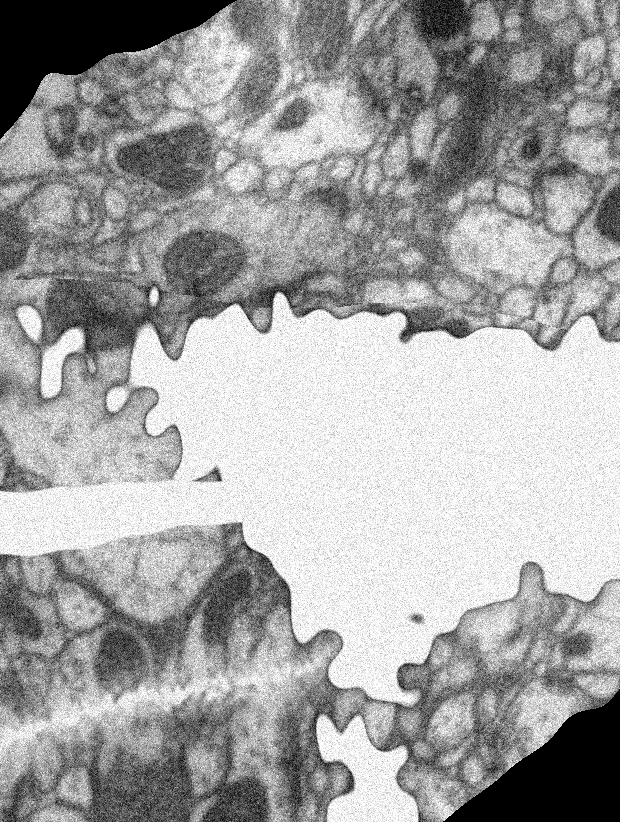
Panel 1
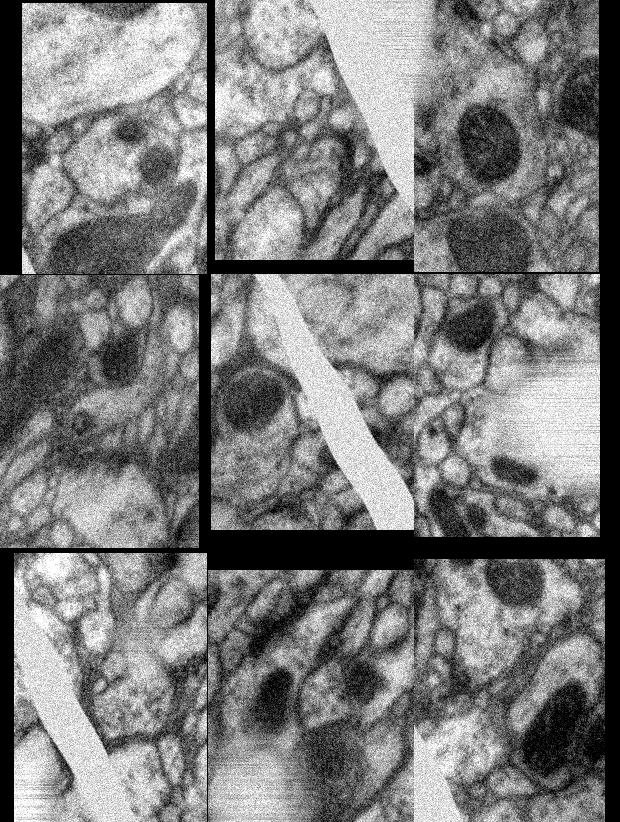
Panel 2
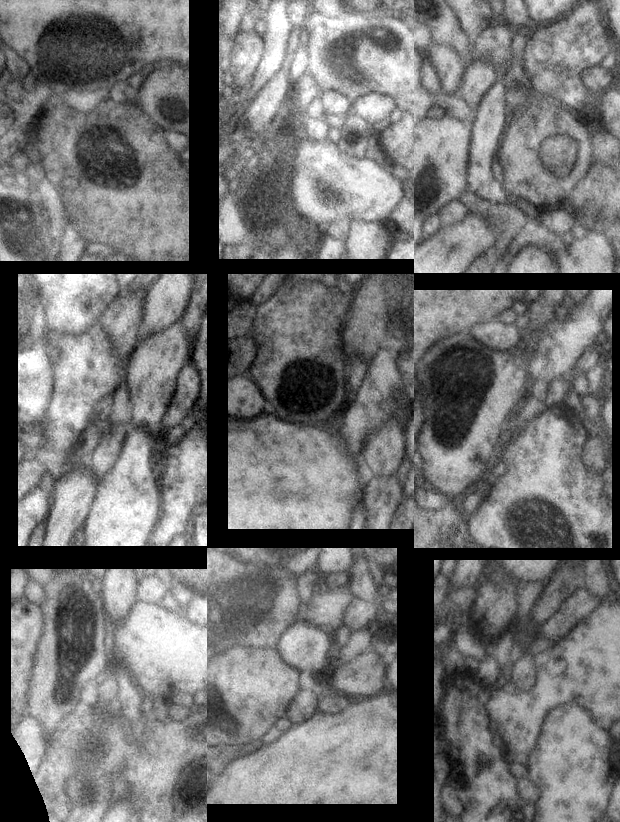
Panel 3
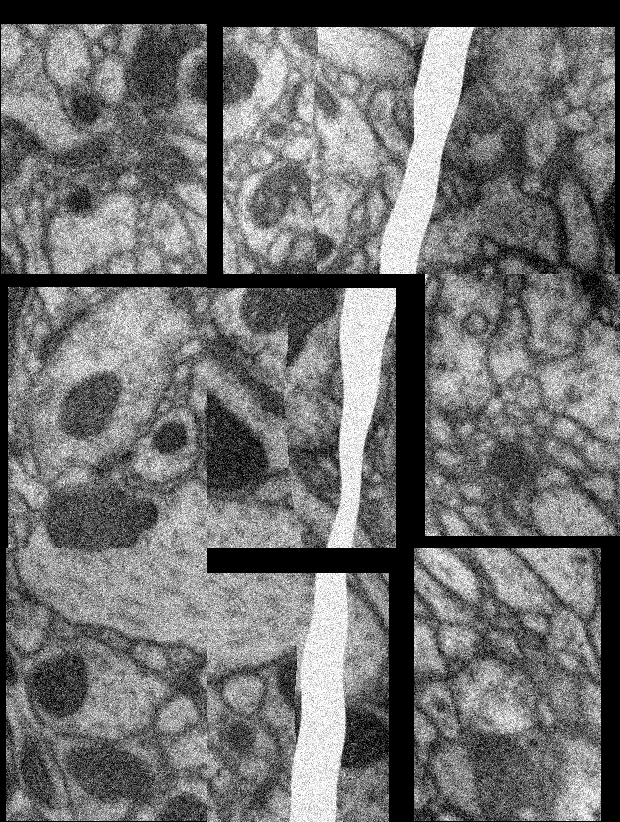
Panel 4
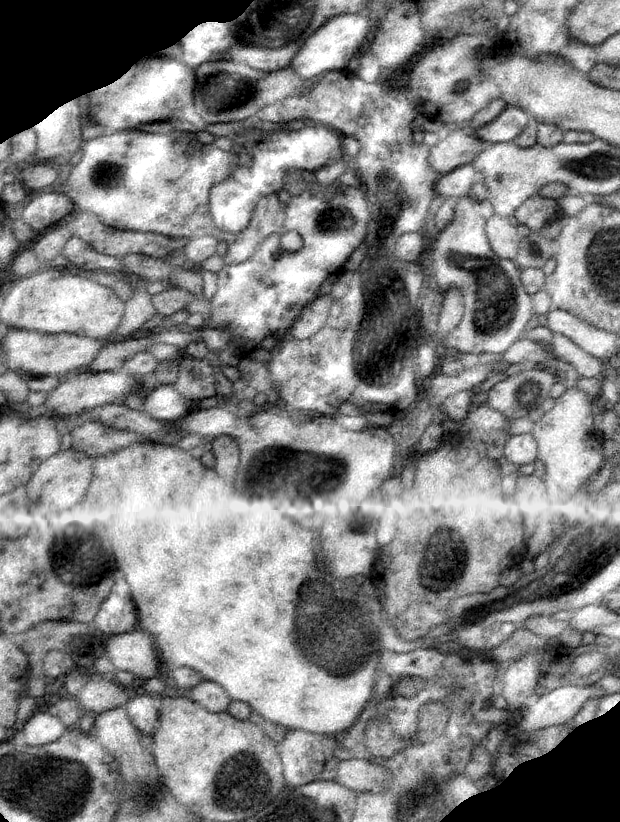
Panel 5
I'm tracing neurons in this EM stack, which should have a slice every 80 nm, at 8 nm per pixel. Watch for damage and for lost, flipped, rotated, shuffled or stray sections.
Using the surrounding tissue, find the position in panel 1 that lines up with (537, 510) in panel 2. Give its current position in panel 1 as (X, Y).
(437, 264)

